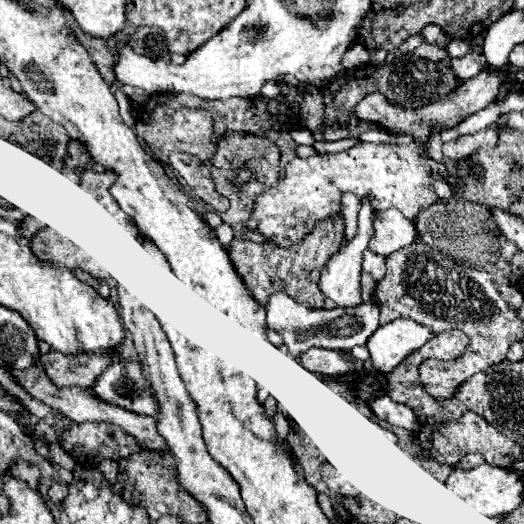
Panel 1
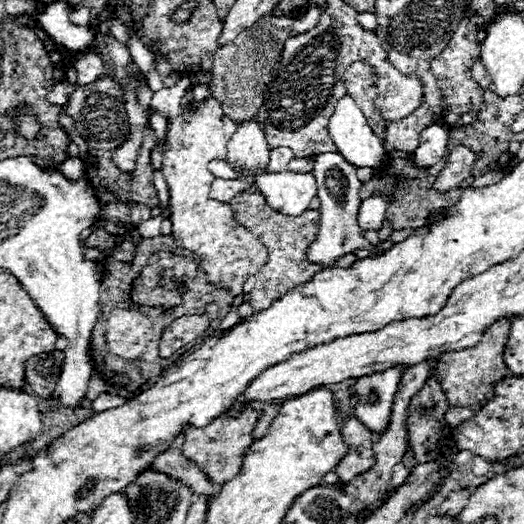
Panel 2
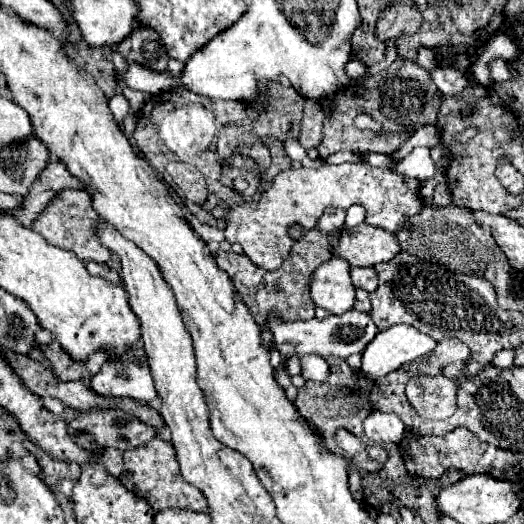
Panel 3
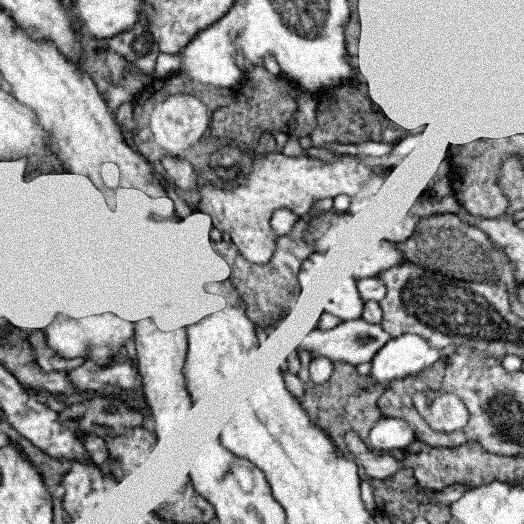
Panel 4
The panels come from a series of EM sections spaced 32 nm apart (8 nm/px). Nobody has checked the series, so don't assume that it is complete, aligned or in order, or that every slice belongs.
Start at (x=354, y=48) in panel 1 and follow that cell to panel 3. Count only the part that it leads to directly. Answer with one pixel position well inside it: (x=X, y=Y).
(x=355, y=70)

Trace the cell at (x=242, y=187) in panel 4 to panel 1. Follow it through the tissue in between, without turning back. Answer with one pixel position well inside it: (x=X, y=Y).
(x=391, y=176)

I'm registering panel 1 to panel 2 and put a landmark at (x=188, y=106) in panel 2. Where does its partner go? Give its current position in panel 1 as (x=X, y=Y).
(x=426, y=171)

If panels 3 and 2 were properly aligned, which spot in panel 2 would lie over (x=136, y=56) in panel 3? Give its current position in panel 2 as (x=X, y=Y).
(x=52, y=382)

